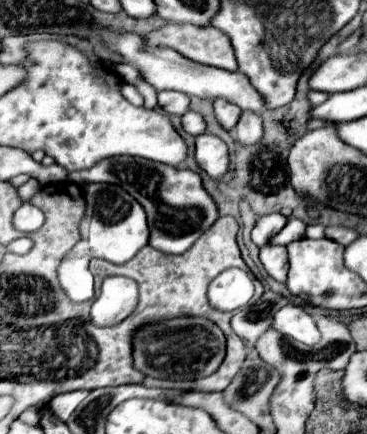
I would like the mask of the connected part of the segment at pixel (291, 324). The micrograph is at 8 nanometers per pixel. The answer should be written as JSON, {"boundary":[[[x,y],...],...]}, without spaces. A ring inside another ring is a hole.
{"boundary":[[[287,304],[285,308],[281,308],[275,314],[273,328],[307,346],[315,346],[321,338],[315,318],[311,314],[307,314],[303,306],[297,306],[297,304]]]}

